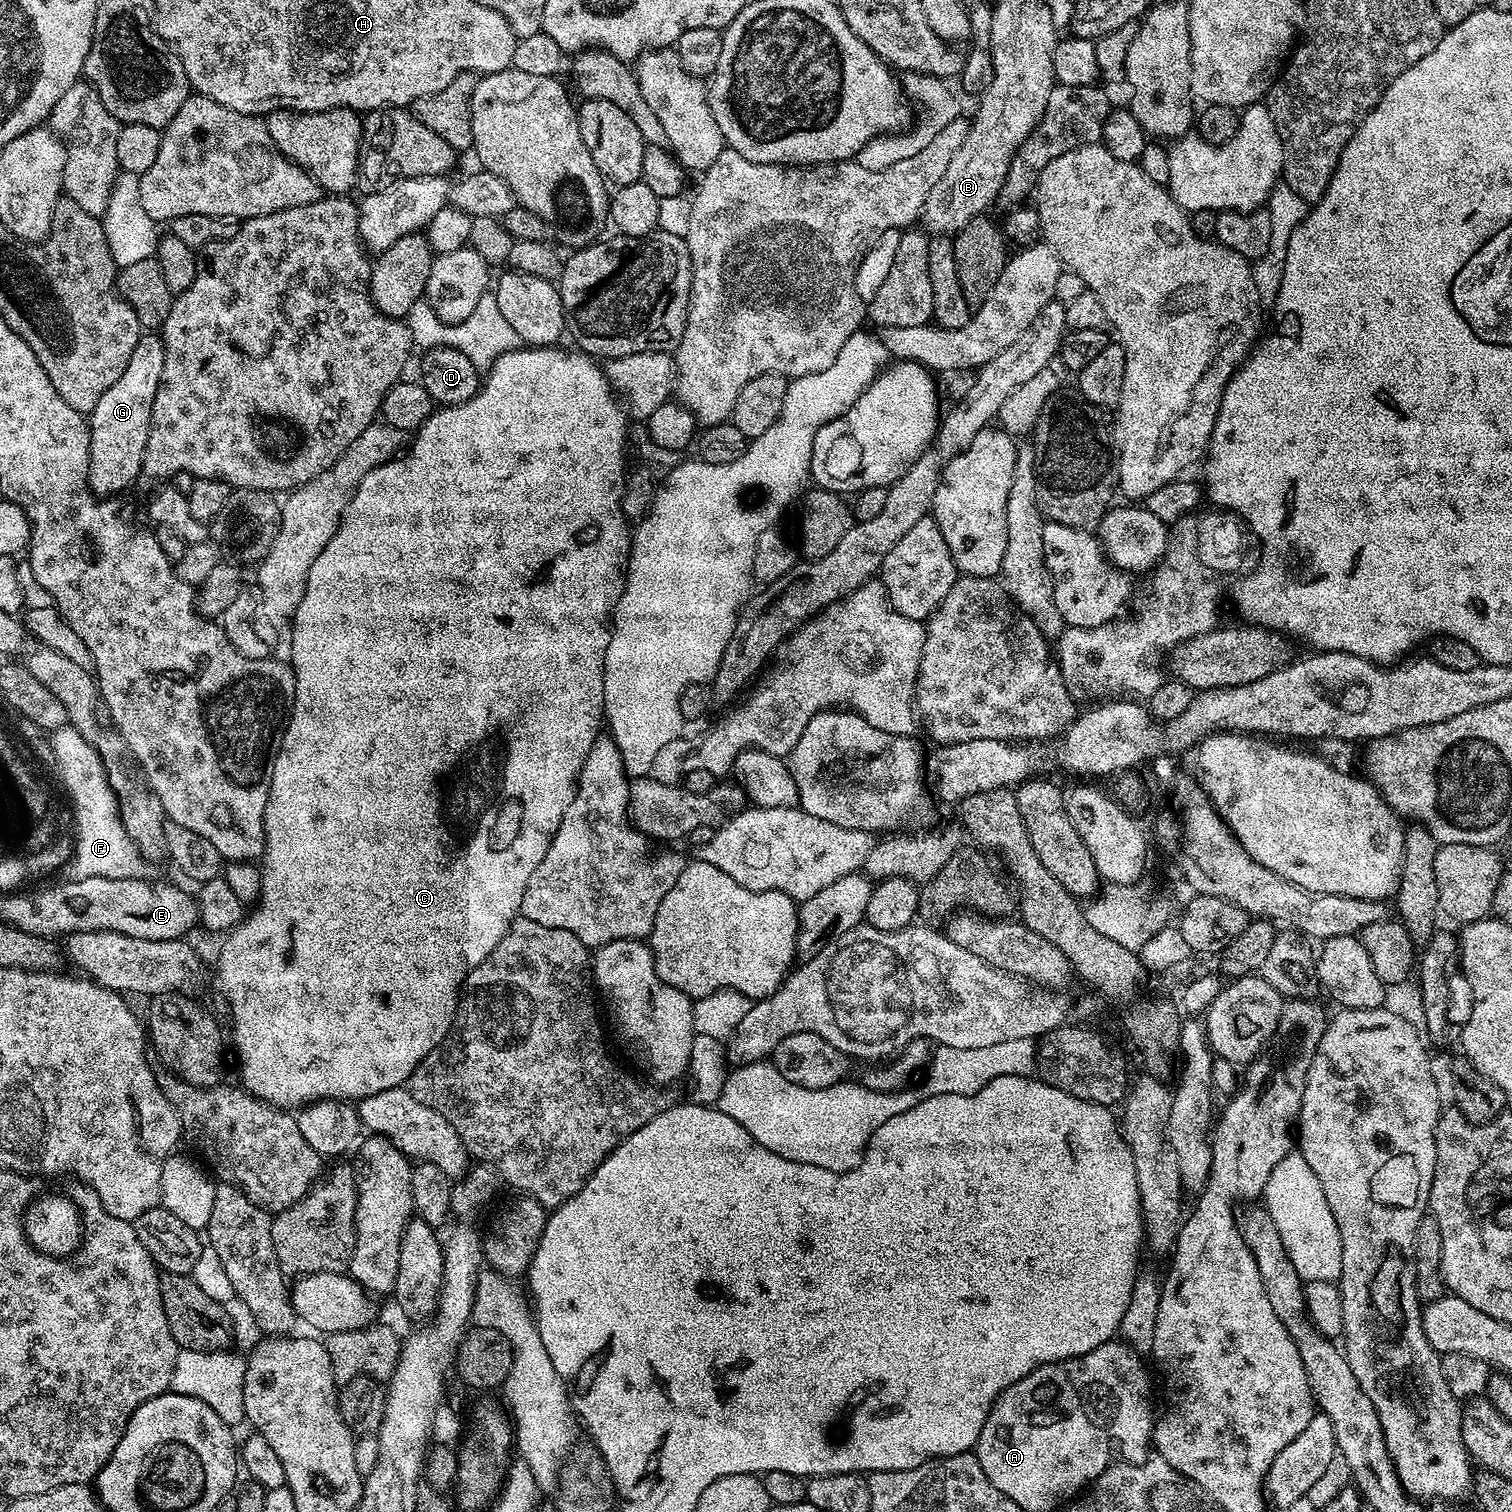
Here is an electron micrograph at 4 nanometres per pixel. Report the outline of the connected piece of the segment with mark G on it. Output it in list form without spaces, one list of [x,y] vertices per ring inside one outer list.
[[[140,335],[138,346],[134,346],[134,351],[130,354],[130,362],[126,362],[126,370],[122,370],[118,382],[114,382],[114,386],[110,386],[110,390],[106,390],[106,394],[98,398],[98,406],[94,406],[94,410],[87,417],[90,434],[88,484],[97,497],[115,497],[123,488],[130,487],[136,479],[141,479],[146,438],[152,429],[150,414],[158,382],[162,382],[164,358],[164,341],[159,335]]]

